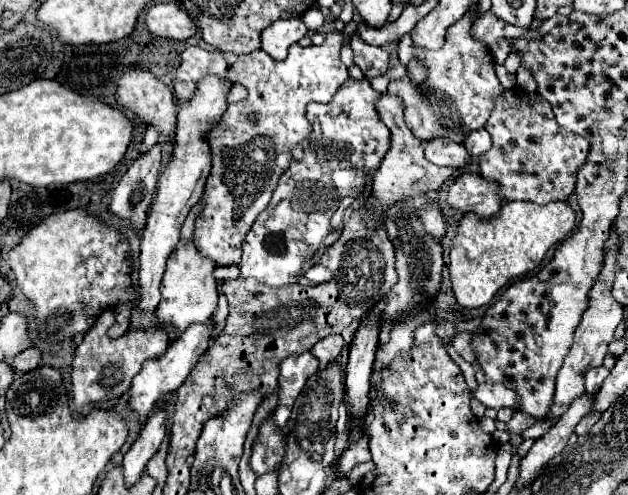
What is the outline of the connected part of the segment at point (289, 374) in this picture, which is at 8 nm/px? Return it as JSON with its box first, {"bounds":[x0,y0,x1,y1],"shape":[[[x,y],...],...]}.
{"bounds":[274,351,318,429],"shape":[[[308,351],[308,353],[296,353],[286,357],[280,365],[280,393],[278,393],[278,407],[274,411],[276,423],[286,429],[286,421],[290,419],[290,409],[306,385],[308,377],[312,377],[318,369],[318,359]]]}

